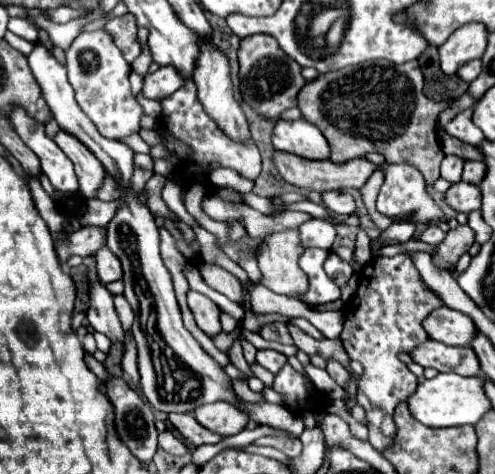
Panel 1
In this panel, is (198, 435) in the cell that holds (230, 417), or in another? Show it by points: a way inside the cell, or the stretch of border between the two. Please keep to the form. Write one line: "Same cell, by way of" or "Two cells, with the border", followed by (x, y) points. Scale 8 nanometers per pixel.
Two cells, with the border (192, 413), (195, 416), (195, 419), (203, 427), (205, 427), (205, 429), (213, 431), (213, 433), (220, 433), (224, 438)

